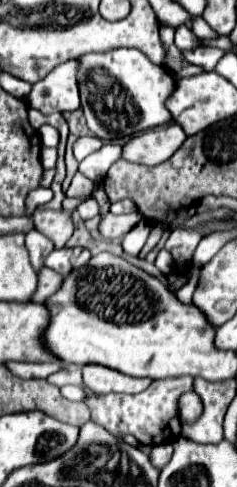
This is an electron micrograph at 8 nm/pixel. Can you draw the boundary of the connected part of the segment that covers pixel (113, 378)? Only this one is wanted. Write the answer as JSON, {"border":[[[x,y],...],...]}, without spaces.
{"border":[[[83,365],[83,383],[95,395],[105,393],[141,393],[151,385],[151,379],[127,377],[119,371],[101,365]]]}

